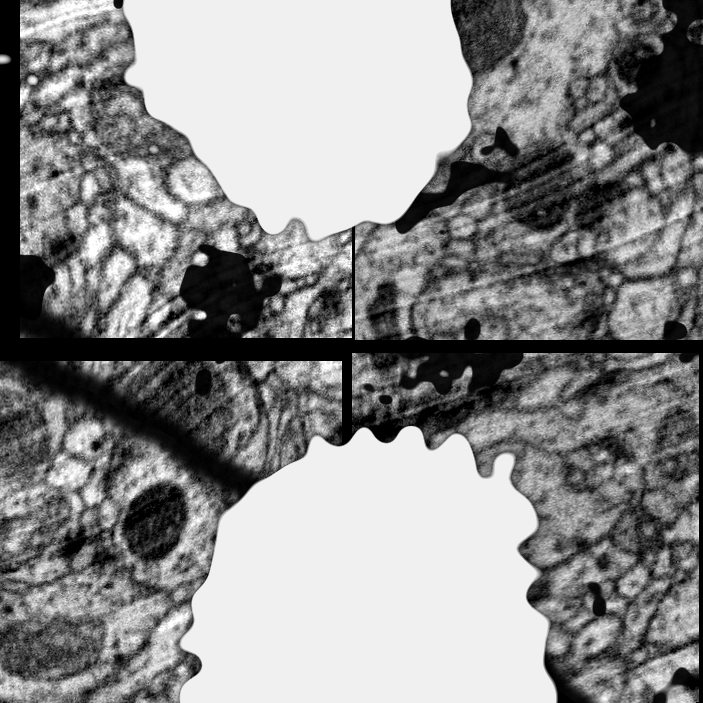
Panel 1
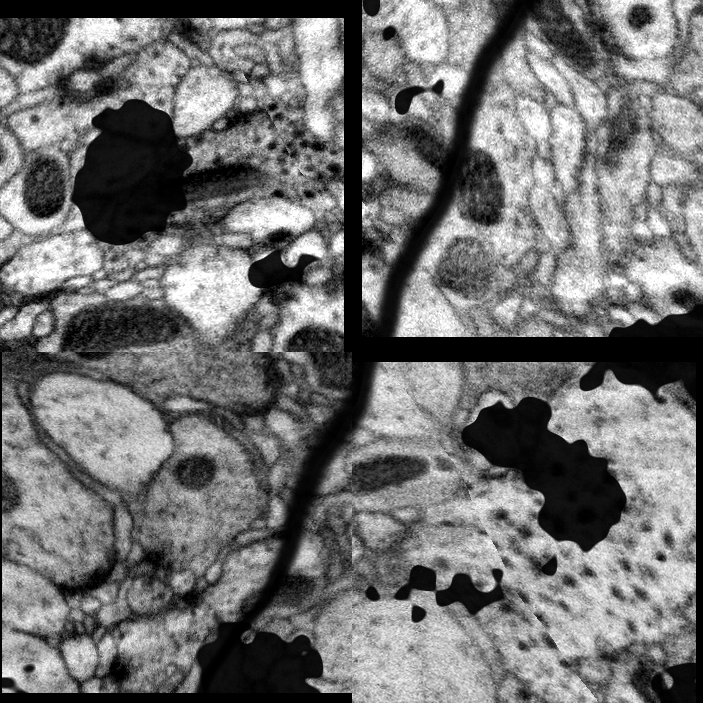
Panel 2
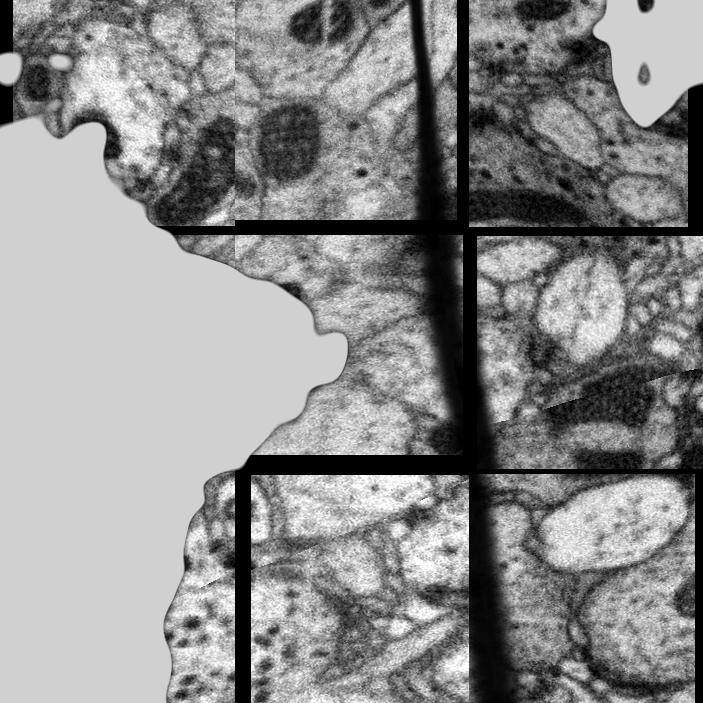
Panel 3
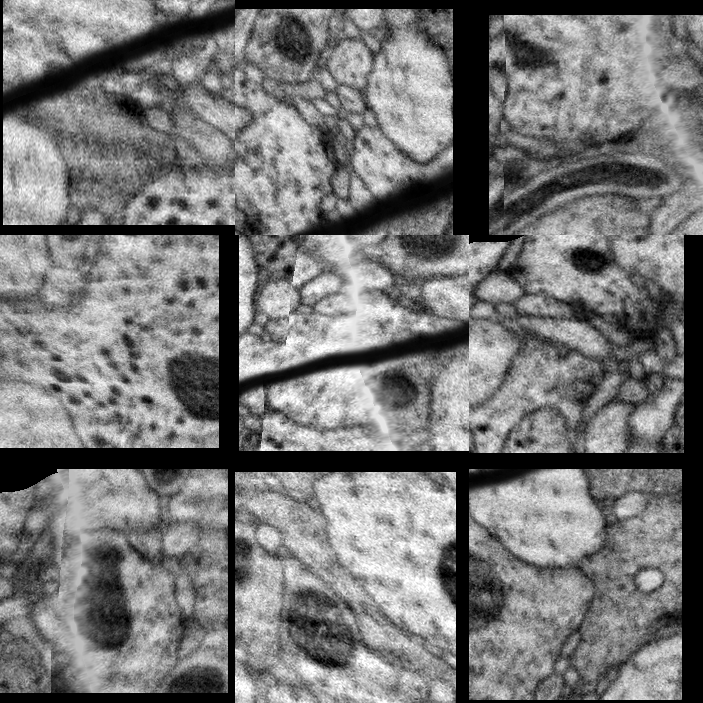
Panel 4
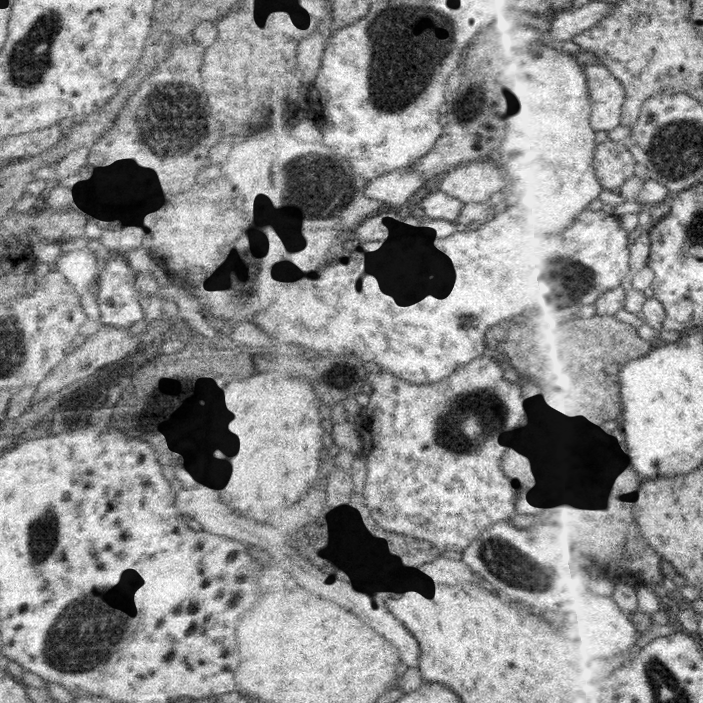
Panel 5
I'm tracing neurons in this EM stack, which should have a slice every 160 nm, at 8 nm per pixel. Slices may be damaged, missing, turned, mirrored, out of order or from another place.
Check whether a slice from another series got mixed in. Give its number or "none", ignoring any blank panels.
1

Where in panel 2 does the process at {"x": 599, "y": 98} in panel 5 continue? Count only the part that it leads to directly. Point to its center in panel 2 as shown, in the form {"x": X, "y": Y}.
{"x": 207, "y": 93}

